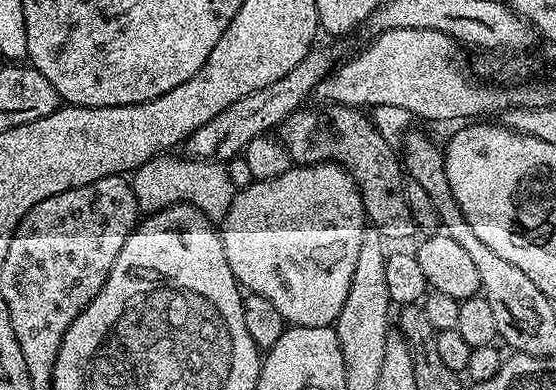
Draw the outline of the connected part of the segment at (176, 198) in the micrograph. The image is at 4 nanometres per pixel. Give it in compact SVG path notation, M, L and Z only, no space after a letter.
M158 156L147 160L138 170L132 171L131 185L135 192L138 207L146 215L155 214L159 210L166 210L168 206L193 206L203 212L210 220L224 220L233 203L235 185L229 179L224 165L182 156Z

